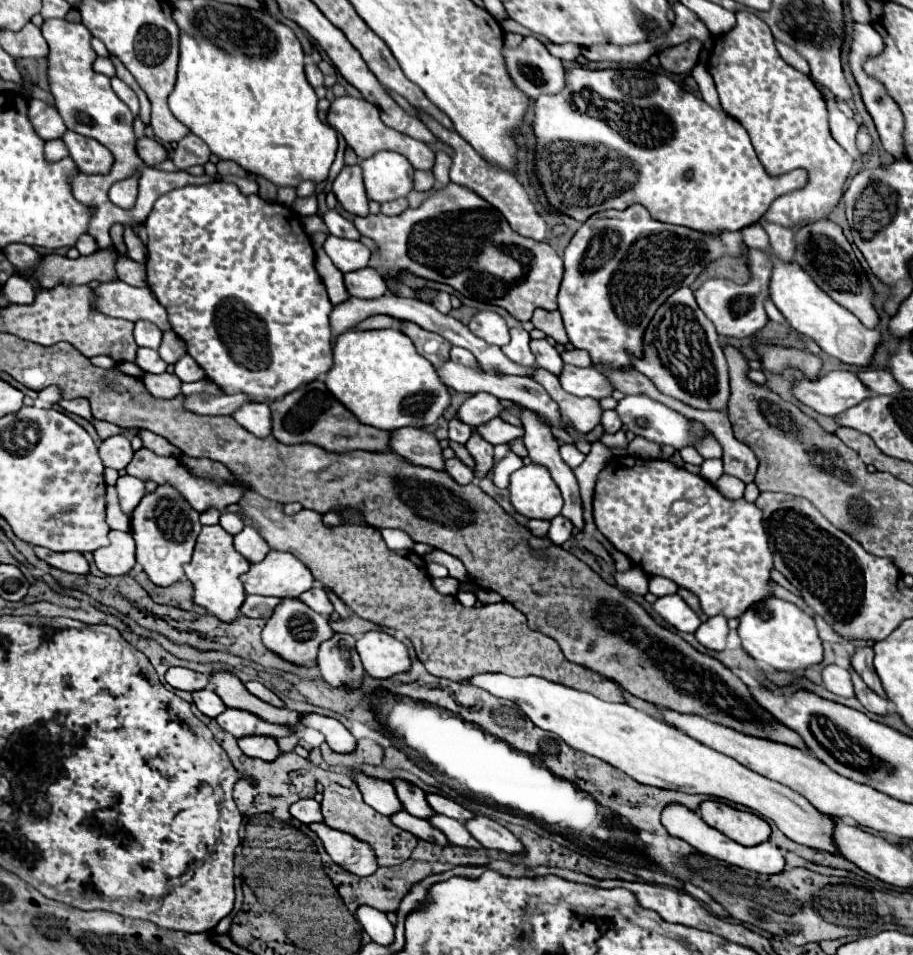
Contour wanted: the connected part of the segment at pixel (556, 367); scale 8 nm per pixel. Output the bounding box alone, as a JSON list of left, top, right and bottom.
[530,339,564,377]

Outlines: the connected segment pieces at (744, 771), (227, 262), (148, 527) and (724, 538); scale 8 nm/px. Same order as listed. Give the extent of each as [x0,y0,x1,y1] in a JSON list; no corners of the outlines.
[[472,673,840,855],[146,181,334,403],[132,487,202,587],[594,457,774,619]]

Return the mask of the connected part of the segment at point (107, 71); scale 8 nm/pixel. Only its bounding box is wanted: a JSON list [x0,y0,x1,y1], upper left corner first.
[94,57,114,77]

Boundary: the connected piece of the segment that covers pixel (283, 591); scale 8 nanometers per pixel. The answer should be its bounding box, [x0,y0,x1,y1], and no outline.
[240,551,314,599]

